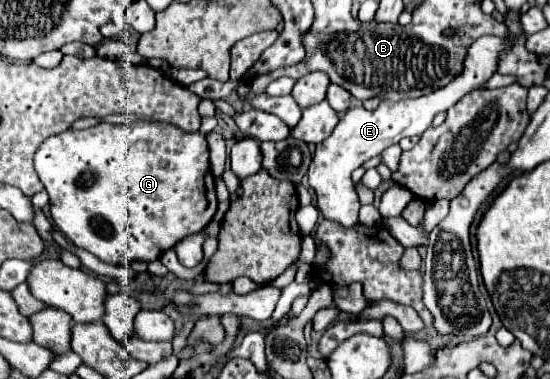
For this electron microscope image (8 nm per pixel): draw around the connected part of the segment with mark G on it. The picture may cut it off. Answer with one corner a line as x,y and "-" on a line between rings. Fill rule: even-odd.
99,123
89,129
67,129
45,139
35,153
35,171
51,197
53,223
77,245
111,265
153,261
183,237
203,229
217,211
215,179
209,167
207,141
167,123

